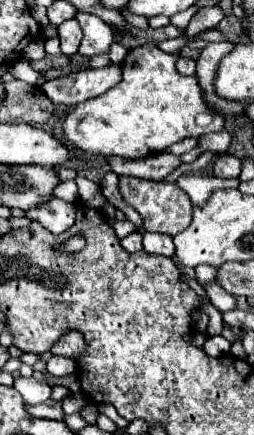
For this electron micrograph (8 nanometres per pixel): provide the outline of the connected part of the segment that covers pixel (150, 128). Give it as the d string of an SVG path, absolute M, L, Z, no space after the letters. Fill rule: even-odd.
M152 42L130 50L122 64L122 74L124 74L122 82L94 100L86 100L82 104L72 106L72 110L68 112L68 116L62 124L62 130L64 130L66 140L72 144L72 148L80 150L82 158L86 158L86 160L110 158L110 156L122 156L126 160L136 160L136 158L160 154L168 146L188 138L188 136L200 138L208 132L220 132L224 128L224 120L216 112L206 108L206 104L202 100L202 90L194 76L178 76L175 65L178 57L179 52L173 54L162 52ZM202 116L210 116L210 124L202 124Z

